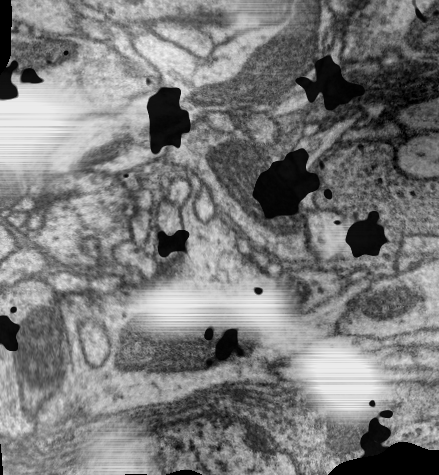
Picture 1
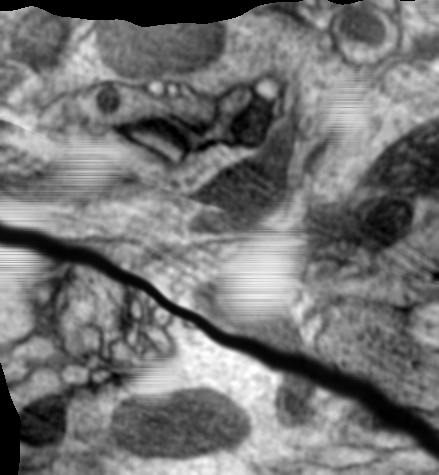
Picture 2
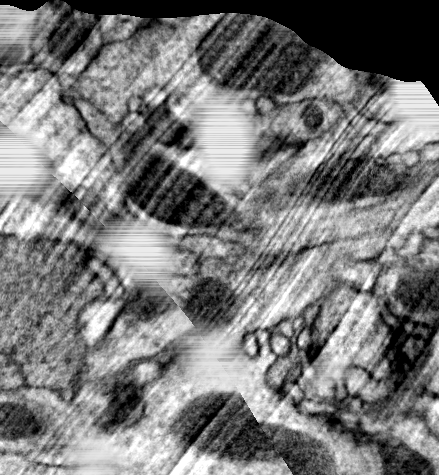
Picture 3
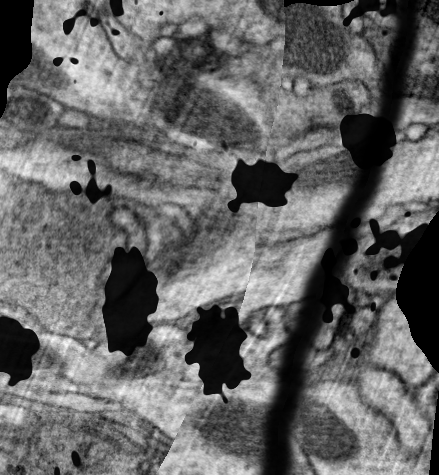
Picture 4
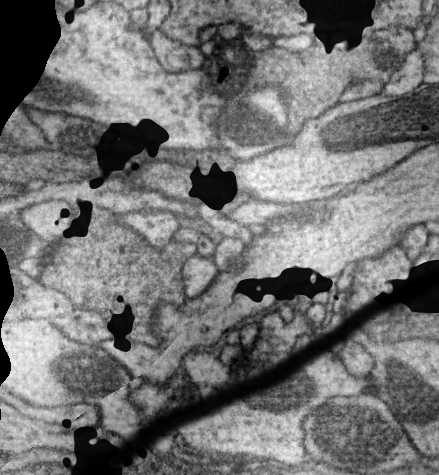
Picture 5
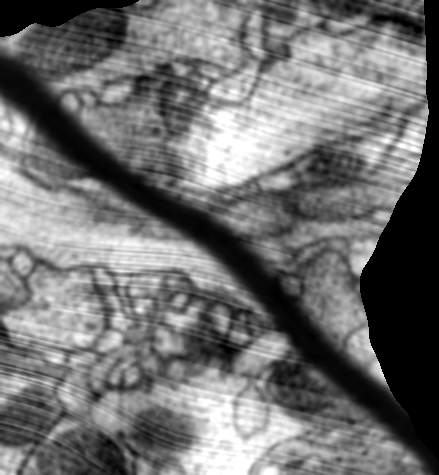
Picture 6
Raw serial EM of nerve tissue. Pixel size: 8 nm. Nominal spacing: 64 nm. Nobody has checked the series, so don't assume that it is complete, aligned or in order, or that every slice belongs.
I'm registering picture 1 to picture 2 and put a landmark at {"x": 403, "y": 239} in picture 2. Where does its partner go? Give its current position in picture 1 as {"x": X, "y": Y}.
{"x": 434, "y": 95}

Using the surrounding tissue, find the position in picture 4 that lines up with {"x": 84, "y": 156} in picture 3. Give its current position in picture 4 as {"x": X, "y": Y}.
{"x": 106, "y": 75}

